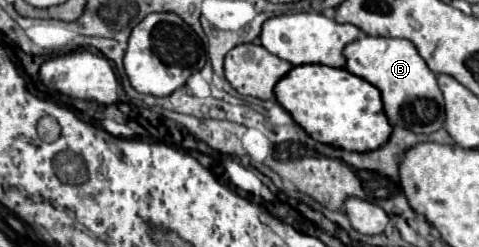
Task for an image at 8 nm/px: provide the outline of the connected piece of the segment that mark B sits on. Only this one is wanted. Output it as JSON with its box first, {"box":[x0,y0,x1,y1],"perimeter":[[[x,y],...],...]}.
{"box":[343,36,445,134],"perimeter":[[[363,36],[347,44],[343,50],[347,58],[347,70],[359,78],[365,78],[381,90],[383,108],[393,126],[411,128],[411,132],[431,134],[445,124],[445,100],[437,84],[437,74],[431,72],[427,62],[419,56],[413,42],[405,38],[381,38]]]}

